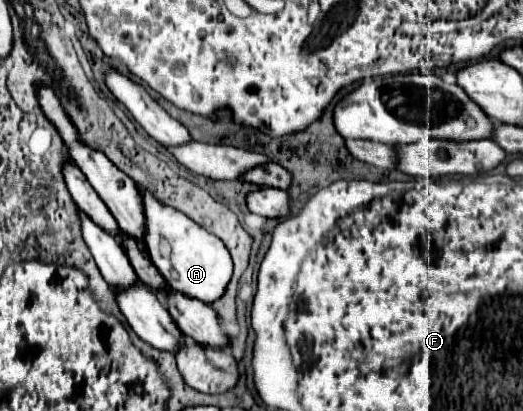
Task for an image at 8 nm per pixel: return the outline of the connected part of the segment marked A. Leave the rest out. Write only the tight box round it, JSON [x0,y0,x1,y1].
[141,191,233,305]

